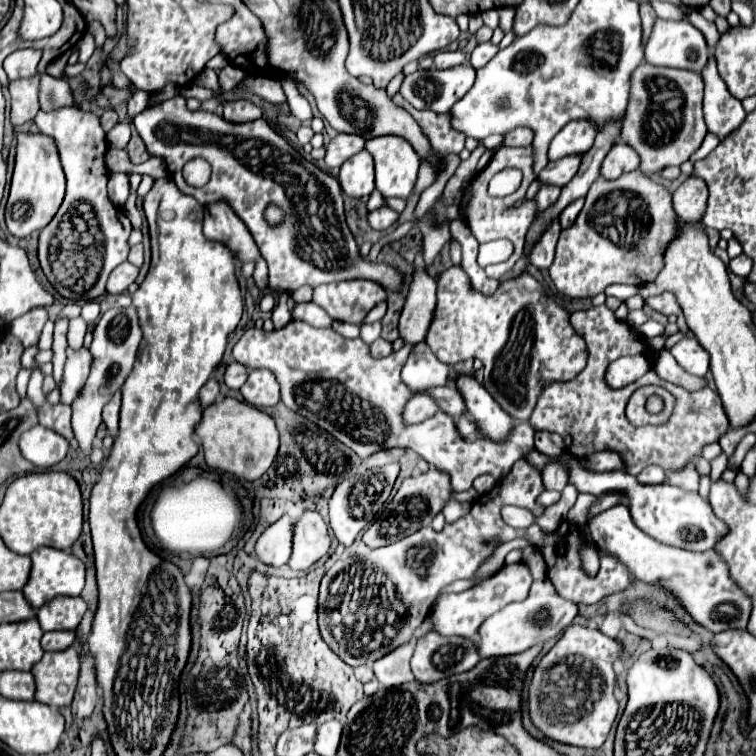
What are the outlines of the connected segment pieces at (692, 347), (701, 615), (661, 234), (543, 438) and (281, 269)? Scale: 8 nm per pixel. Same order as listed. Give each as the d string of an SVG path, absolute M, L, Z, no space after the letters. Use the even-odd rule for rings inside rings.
M681 339L671 347L671 355L675 361L691 375L703 377L709 369L709 355L707 351L697 343L697 339Z
M615 505L607 511L601 511L587 521L587 529L597 547L625 563L635 579L657 583L673 591L681 599L681 605L693 615L695 623L707 627L713 633L747 627L751 617L751 597L733 581L733 577L729 577L727 561L723 561L715 549L695 553L655 541L633 525L627 505Z
M635 169L631 173L623 173L623 177L617 177L615 181L597 177L585 197L585 207L577 221L569 229L561 231L555 261L549 269L551 281L559 293L577 299L595 297L613 283L645 285L653 281L663 267L663 249L675 235L675 223L677 215L671 207L671 193L649 179L643 171ZM617 207L623 215L613 213ZM629 207L639 207L639 215L637 209L629 211ZM617 217L623 221L621 227ZM613 227L619 229L619 239L611 237Z
M537 431L535 433L535 449L539 449L541 453L547 453L547 455L565 453L563 437L559 437L557 433L549 433L549 431Z
M175 95L137 113L133 125L145 141L149 155L165 161L171 179L185 195L195 197L205 207L225 201L239 215L269 265L267 289L295 291L301 285L317 287L347 279L371 279L385 289L401 287L403 277L397 269L359 257L359 247L345 223L343 191L337 179L303 159L263 119L233 125L203 109L189 111L185 99ZM195 157L209 161L213 169L209 183L203 187L191 187L181 175L183 165ZM269 205L283 211L281 223L267 223L265 209Z

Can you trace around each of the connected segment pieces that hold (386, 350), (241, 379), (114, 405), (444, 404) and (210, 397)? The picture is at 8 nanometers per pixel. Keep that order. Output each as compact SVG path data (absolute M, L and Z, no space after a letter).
M377 339L375 343L371 343L371 355L373 357L387 357L393 353L393 343L385 341L385 339Z
M231 363L231 365L227 365L227 371L225 371L225 385L229 389L241 389L243 383L247 381L247 375L249 375L247 367L243 367L239 363Z
M117 391L111 401L103 409L103 423L107 425L107 433L117 437L117 423L119 423L119 407L121 407L121 393Z
M453 385L435 387L435 389L429 389L425 393L429 393L437 401L437 405L441 407L441 411L445 411L447 415L451 415L455 419L461 417L467 411L465 405L463 405L463 397L459 397L459 391Z
M211 377L211 379L203 385L203 389L201 389L199 397L201 397L203 407L207 407L207 405L211 405L213 401L217 401L217 399L219 399L219 383L217 383L217 379L215 379L215 377Z

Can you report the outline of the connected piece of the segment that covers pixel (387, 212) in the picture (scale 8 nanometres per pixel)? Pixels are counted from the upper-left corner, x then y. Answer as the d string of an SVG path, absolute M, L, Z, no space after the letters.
M383 205L383 207L367 213L369 227L375 229L375 231L385 231L385 229L389 229L397 219L399 219L399 215L397 215L393 209L389 209L387 205Z

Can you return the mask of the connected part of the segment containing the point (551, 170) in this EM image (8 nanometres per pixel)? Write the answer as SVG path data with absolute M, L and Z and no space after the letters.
M579 155L579 157L563 157L559 161L549 161L549 165L539 173L537 179L541 183L551 183L551 185L563 187L579 171L579 161L581 159L583 159L583 155Z

